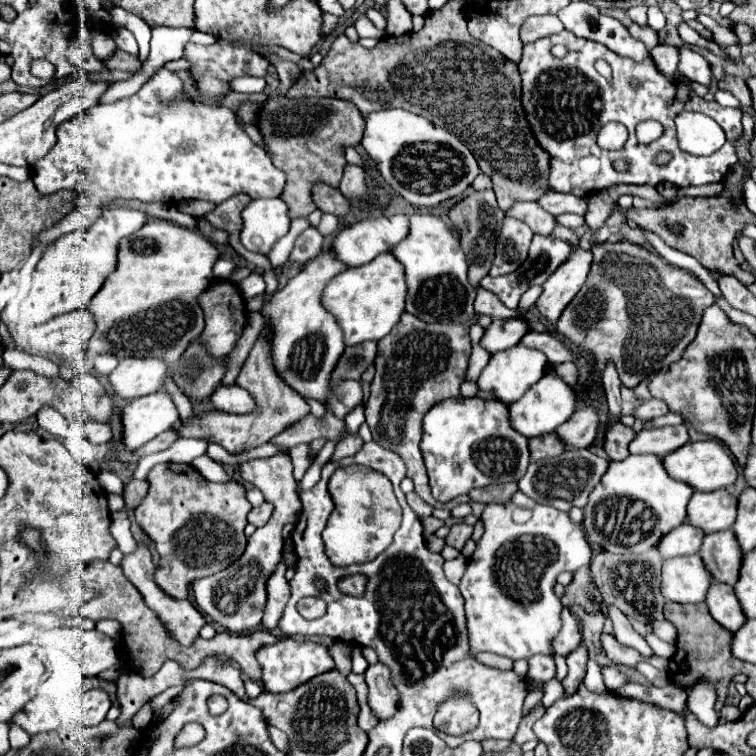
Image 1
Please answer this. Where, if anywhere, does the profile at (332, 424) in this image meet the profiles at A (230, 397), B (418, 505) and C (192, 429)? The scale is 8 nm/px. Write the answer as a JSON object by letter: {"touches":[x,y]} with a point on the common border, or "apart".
{"A":"apart","B":"apart","C":{"touches":[290,425]}}

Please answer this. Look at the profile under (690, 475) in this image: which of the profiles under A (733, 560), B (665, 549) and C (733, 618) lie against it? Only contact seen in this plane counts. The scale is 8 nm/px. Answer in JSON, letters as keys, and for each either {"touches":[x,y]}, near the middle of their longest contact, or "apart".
{"A":"apart","B":"apart","C":"apart"}

